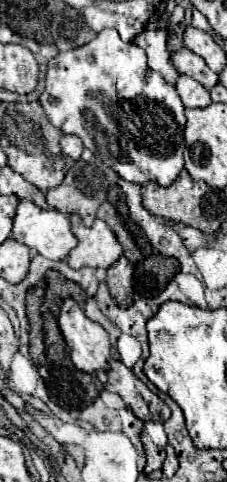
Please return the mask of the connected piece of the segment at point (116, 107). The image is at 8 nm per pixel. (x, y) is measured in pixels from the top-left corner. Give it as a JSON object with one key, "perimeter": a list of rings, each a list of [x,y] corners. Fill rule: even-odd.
{"perimeter":[[[102,30],[92,42],[76,50],[58,52],[58,56],[48,62],[40,104],[54,128],[58,128],[62,134],[78,136],[84,148],[92,150],[106,166],[114,168],[128,182],[140,186],[148,182],[170,186],[184,168],[184,104],[176,88],[164,82],[160,72],[148,68],[144,50],[140,50],[136,44],[124,42],[116,30]]]}

